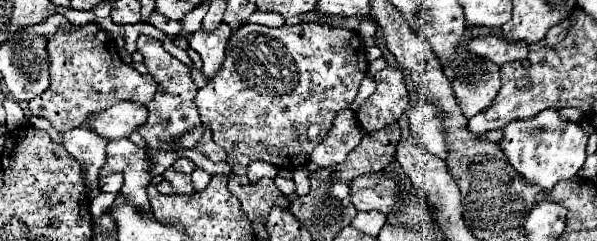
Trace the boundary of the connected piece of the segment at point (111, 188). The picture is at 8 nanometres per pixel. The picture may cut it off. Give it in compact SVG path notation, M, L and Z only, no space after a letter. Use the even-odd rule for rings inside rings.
M112 173L112 175L100 179L100 191L118 193L120 187L122 187L122 173Z

